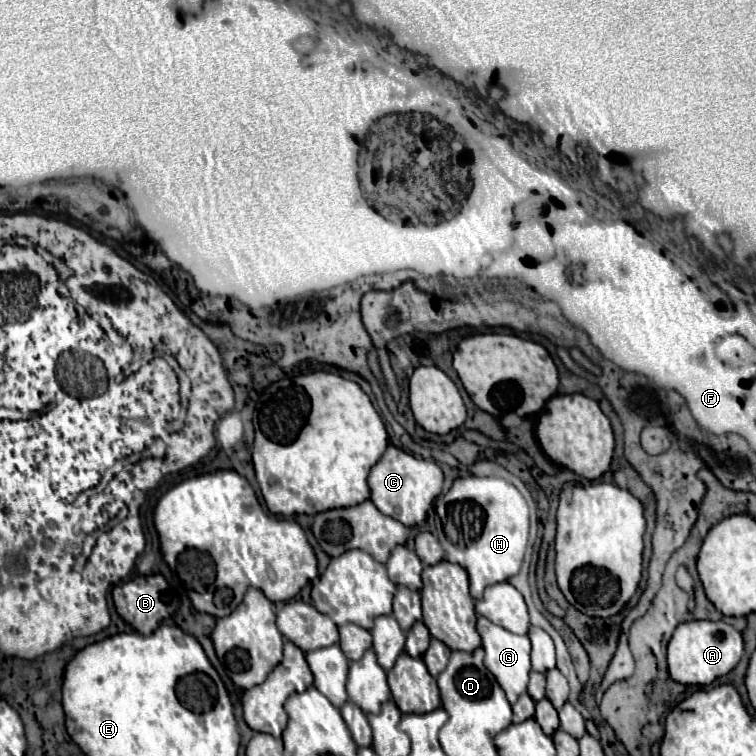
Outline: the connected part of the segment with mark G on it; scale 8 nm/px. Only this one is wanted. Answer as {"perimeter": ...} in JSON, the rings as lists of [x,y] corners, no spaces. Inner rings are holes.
{"perimeter":[[[479,616],[477,618],[477,632],[483,638],[483,648],[485,648],[485,664],[489,672],[499,680],[501,688],[507,694],[507,700],[515,704],[519,694],[527,690],[529,682],[529,672],[531,672],[531,662],[529,662],[529,652],[531,652],[531,642],[529,636],[517,636],[513,632],[507,632],[505,628],[489,622],[487,618]]]}

